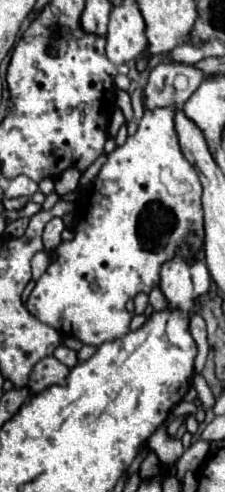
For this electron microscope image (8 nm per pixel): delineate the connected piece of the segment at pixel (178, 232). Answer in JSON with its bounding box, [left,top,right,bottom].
[26,107,204,347]

